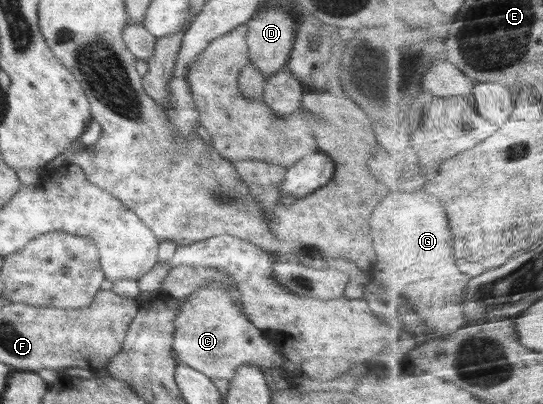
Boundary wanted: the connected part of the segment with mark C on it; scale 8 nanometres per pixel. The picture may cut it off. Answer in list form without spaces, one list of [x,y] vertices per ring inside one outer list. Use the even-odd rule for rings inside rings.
[[[217,280],[200,286],[187,298],[180,299],[180,310],[175,317],[173,350],[182,364],[190,366],[210,378],[224,378],[228,381],[234,377],[236,368],[241,365],[255,365],[266,369],[281,367],[283,364],[282,354],[277,351],[277,346],[272,342],[270,336],[257,328],[243,313],[243,308],[235,304],[230,295],[230,286]]]

